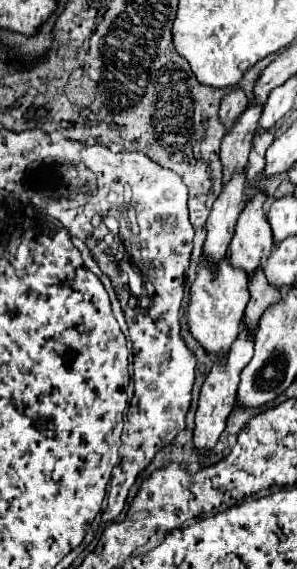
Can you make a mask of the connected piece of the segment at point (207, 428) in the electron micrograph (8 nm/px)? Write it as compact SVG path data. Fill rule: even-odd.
M246 330L240 332L238 340L234 342L234 346L230 348L228 352L228 358L226 358L226 366L220 366L220 364L214 364L212 366L212 372L208 374L204 386L202 386L202 392L200 392L200 404L198 404L198 412L196 412L196 428L194 428L194 446L198 450L204 450L204 448L214 448L220 434L224 432L226 428L226 420L230 416L230 412L234 410L234 396L236 396L236 388L238 388L238 382L240 382L240 372L242 368L246 368L246 364L250 362L252 358L252 352L254 352L254 340L252 340L252 334L246 334Z

